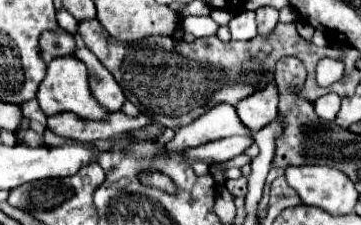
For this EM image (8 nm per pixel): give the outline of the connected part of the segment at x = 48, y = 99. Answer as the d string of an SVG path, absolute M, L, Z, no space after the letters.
M73 55L57 57L47 65L47 75L41 81L39 91L37 91L37 101L41 109L45 111L45 115L71 111L71 113L77 113L79 117L95 119L95 121L101 121L101 117L109 115L109 111L103 105L97 105L97 99L93 97L93 93L89 93L89 73L85 65Z

